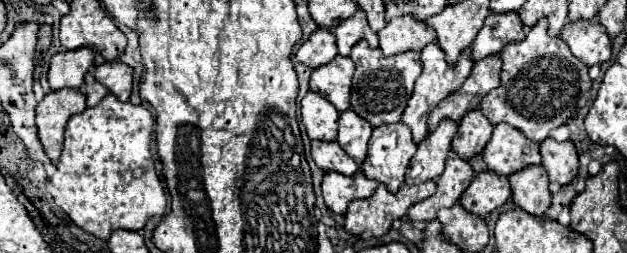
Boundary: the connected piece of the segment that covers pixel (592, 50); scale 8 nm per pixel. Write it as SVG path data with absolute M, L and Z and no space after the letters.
M577 20L565 24L561 38L587 66L601 64L611 58L611 36L607 36L605 28L597 20Z

